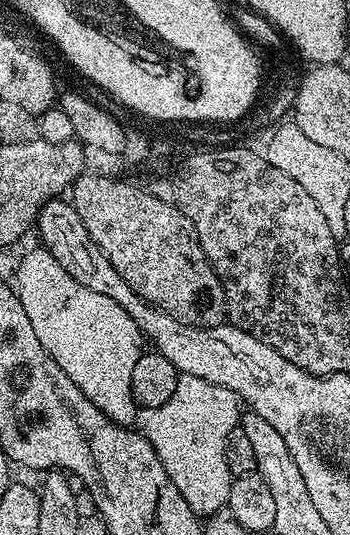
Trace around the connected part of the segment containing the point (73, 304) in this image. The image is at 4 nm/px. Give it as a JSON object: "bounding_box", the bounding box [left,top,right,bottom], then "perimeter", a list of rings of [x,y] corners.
{"bounding_box":[16,247,144,427],"perimeter":[[[35,247],[31,253],[22,257],[18,265],[18,285],[16,281],[16,292],[20,303],[24,307],[24,315],[32,322],[32,331],[36,331],[36,339],[52,355],[52,359],[80,387],[80,391],[91,401],[108,421],[116,425],[127,427],[135,424],[139,408],[135,405],[130,388],[132,387],[132,367],[136,367],[136,359],[144,352],[144,338],[138,332],[136,323],[120,307],[118,303],[112,303],[107,297],[99,297],[91,289],[84,289],[77,281],[52,259],[47,249]]]}

